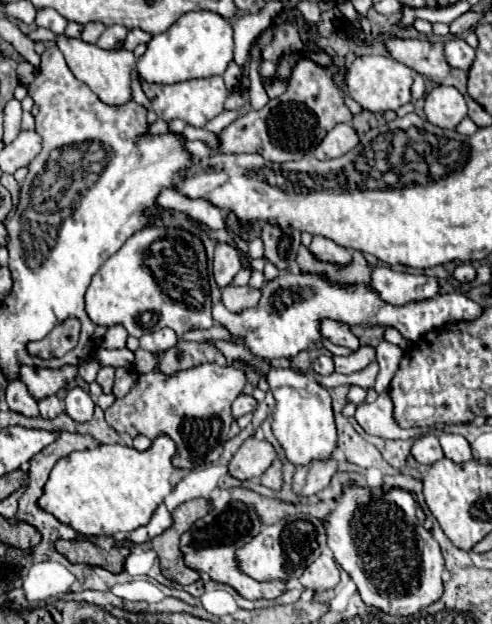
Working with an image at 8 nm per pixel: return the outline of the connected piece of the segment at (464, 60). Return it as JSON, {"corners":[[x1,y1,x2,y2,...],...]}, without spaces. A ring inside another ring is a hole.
{"corners":[[447,40,445,42,445,58,453,68,469,70,475,60,475,50,465,40]]}

